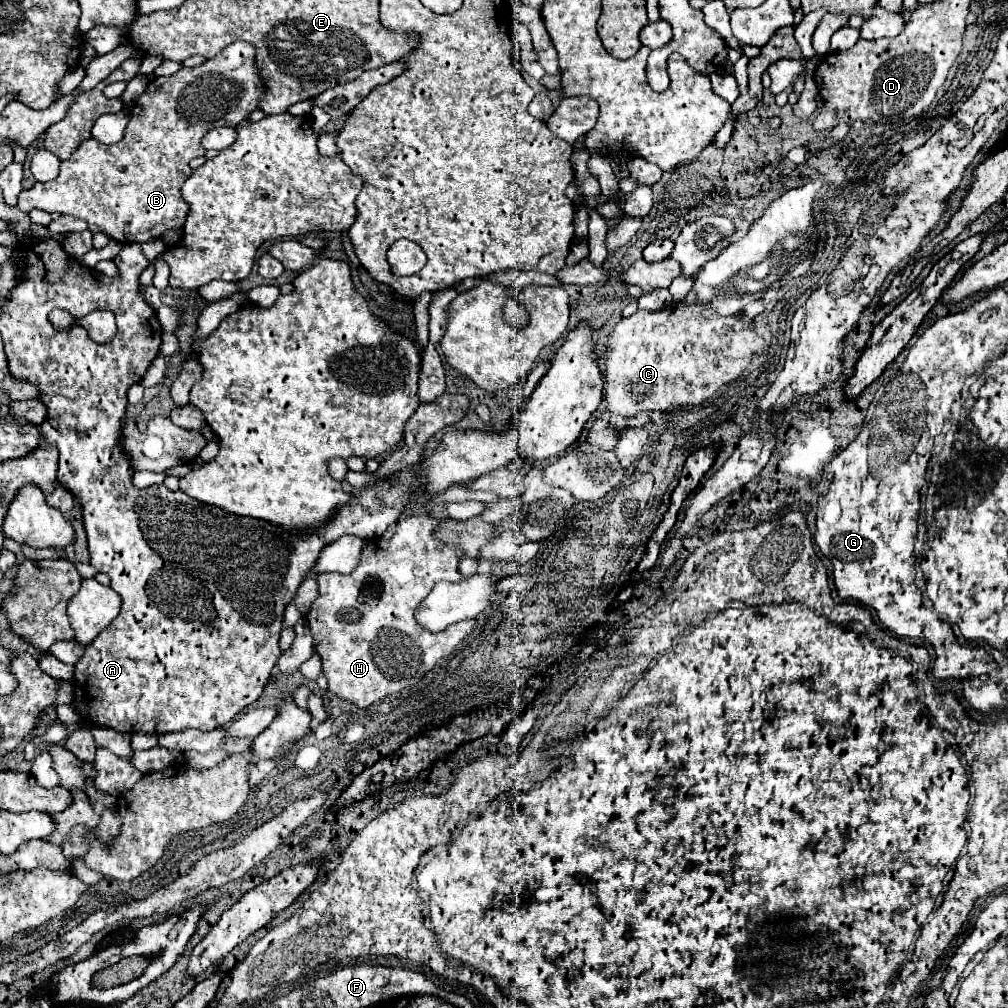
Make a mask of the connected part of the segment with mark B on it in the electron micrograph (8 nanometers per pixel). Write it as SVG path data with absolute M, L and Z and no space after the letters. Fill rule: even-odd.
M241 41L231 43L219 55L193 69L179 69L171 77L155 77L145 93L131 107L131 121L119 143L103 145L97 139L83 141L73 155L61 163L57 179L47 183L35 183L29 191L21 191L17 207L21 211L59 211L61 215L73 215L89 223L91 233L105 231L119 243L143 243L163 237L165 231L179 231L185 225L189 203L181 195L183 183L191 175L189 161L203 155L201 137L215 127L237 127L245 117L257 109L263 93L261 79L255 69L255 47Z

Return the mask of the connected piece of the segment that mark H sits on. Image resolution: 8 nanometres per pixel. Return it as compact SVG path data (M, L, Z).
M401 517L397 521L397 533L391 537L391 539L371 539L363 553L361 553L361 561L357 565L357 569L349 575L341 575L341 573L321 573L319 575L319 597L315 599L315 603L311 605L311 611L307 613L307 623L311 627L311 633L313 633L313 641L315 641L315 649L319 651L321 659L323 659L323 675L327 677L327 683L329 683L329 691L335 693L337 697L343 697L347 701L353 701L357 707L369 707L373 705L375 701L391 695L391 693L397 693L401 689L409 689L411 685L419 683L419 679L443 657L447 657L469 633L471 629L475 627L475 621L465 621L465 623L459 623L459 625L451 625L449 631L441 631L441 633L431 633L423 627L419 627L413 619L413 613L419 605L419 601L423 601L423 597L427 597L427 593L431 593L431 589L439 583L439 581L449 581L449 583L455 583L455 581L461 581L461 575L457 571L457 565L461 561L461 553L457 549L451 549L447 545L443 545L441 541L435 541L431 537L431 531L433 527L437 525L439 521L437 519L431 519L431 517Z

